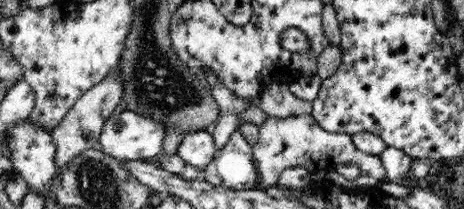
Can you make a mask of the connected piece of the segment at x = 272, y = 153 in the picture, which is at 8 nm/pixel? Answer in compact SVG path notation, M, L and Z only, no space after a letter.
M311 115L290 116L284 119L267 118L259 126L260 137L252 146L254 164L259 173L260 186L277 185L280 174L292 168L304 168L310 172L329 172L338 164L357 164L360 170L368 173L379 182L385 177L385 169L379 156L371 156L360 152L353 144L350 135L325 132L316 124Z

